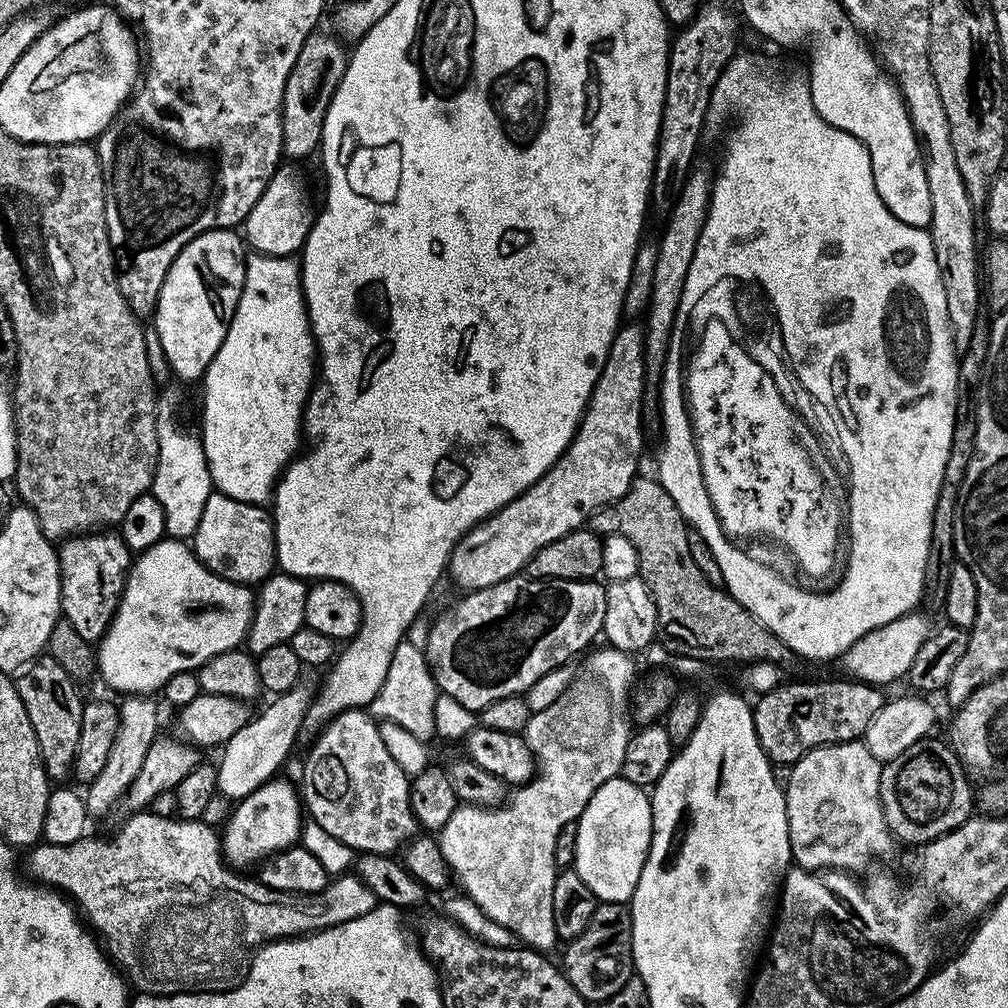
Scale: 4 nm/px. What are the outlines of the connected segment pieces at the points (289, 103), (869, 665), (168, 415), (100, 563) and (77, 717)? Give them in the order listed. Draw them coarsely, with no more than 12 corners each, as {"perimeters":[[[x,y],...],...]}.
{"perimeters":[[[307,38],[286,78],[284,156],[317,151],[349,53]],[[920,610],[885,620],[839,657],[857,682],[903,681],[929,635]],[[182,394],[157,395],[150,492],[165,533],[188,540],[214,489],[203,441],[177,423]],[[112,530],[59,545],[60,610],[99,642],[134,563]],[[50,658],[15,686],[53,781],[73,771],[84,704]]]}

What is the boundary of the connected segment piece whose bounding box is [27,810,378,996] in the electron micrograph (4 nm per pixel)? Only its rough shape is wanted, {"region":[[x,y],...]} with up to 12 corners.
{"region":[[131,813],[40,842],[137,993],[236,988],[257,948],[378,906],[355,874],[274,890],[217,829]]}

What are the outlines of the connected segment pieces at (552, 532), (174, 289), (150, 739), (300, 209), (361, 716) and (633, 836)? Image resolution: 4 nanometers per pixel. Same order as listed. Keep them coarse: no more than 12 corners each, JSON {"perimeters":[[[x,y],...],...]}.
{"perimeters":[[[644,330],[616,331],[574,438],[456,543],[460,590],[523,573],[638,475]],[[212,228],[156,299],[160,348],[203,381],[242,294],[245,241]],[[153,697],[119,703],[106,765],[87,785],[91,819],[118,804],[158,738]],[[294,164],[276,168],[243,222],[255,253],[303,249],[316,212]],[[351,708],[304,760],[311,823],[383,856],[417,835],[410,778]],[[607,780],[576,821],[576,873],[628,904],[652,841],[652,801]]]}

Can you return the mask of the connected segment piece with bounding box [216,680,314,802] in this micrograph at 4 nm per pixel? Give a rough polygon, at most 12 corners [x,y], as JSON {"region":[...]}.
{"region":[[301,680],[223,747],[217,791],[244,800],[273,779],[314,699]]}

